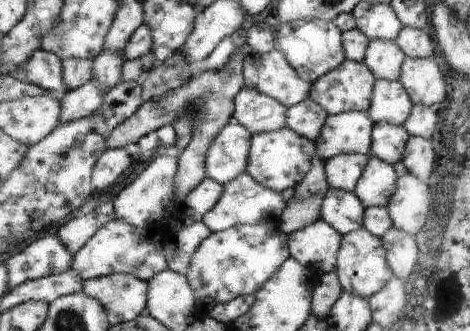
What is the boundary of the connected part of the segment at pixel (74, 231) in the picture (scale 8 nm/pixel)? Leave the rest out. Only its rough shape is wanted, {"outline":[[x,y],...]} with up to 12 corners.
{"outline":[[115,200],[70,219],[58,234],[75,256],[116,218]]}

